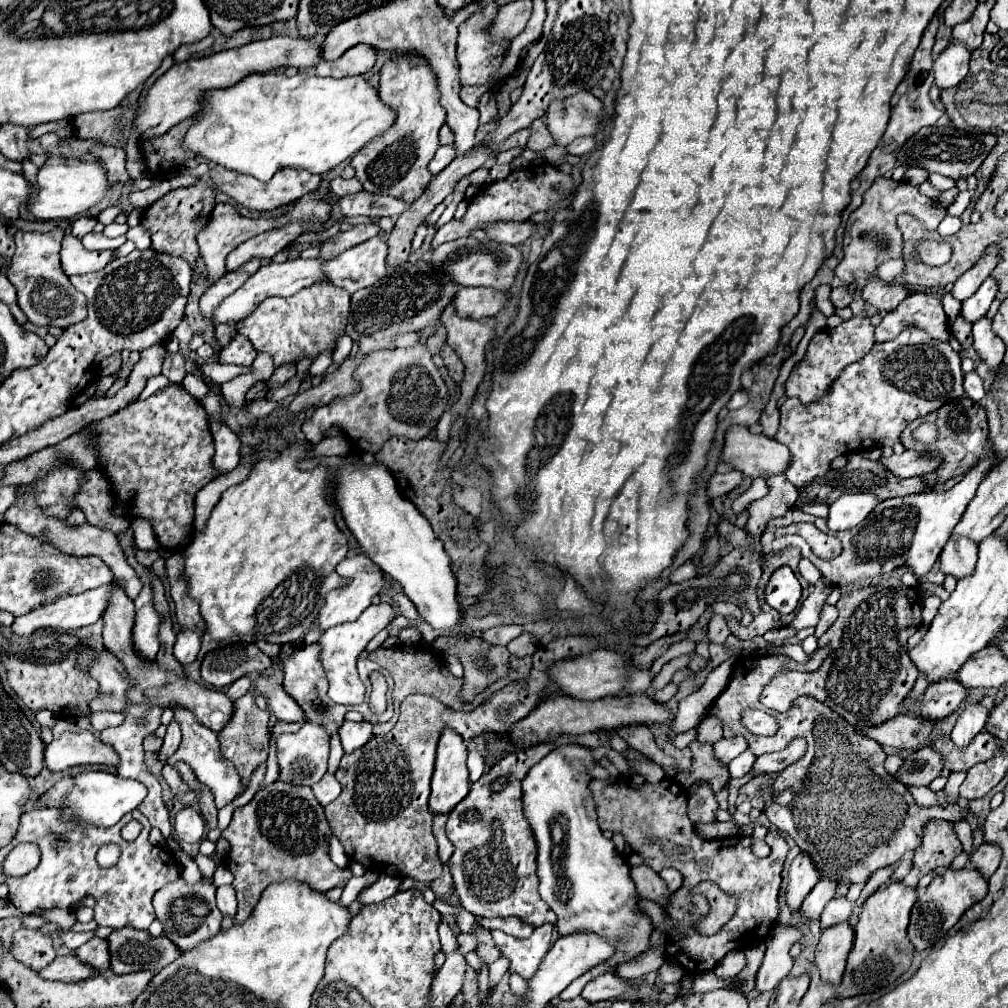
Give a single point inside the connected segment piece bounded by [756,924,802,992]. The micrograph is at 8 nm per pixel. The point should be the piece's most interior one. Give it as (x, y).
(777, 962)

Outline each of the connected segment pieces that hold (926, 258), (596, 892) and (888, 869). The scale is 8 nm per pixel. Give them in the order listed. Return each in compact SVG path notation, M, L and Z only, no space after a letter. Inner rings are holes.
M922 240L916 248L916 258L930 266L942 266L950 260L952 250L946 242L934 242L934 240Z
M564 744L554 748L546 758L542 758L522 780L522 790L524 790L524 816L528 818L534 836L536 836L536 846L538 846L538 878L540 886L538 892L542 900L556 912L556 930L560 936L568 936L580 930L594 932L602 938L606 938L610 944L616 946L616 952L622 952L626 960L634 960L642 956L650 946L652 946L652 932L654 932L654 922L652 918L640 908L638 904L638 894L634 888L634 882L630 878L630 866L620 858L616 852L612 840L602 836L602 830L598 828L596 822L596 808L594 800L588 794L588 768L594 764L594 754L590 748L580 746L580 744ZM556 844L566 844L564 852L564 876L558 878L554 866L552 866L552 848Z
M898 863L890 864L890 866L884 866L884 868L880 868L880 870L876 870L874 874L872 874L872 878L868 880L868 884L866 884L866 888L862 890L862 894L860 894L860 898L858 898L858 906L862 906L864 902L866 902L866 898L874 892L874 890L878 890L882 884L886 884L888 880L890 880L890 876L892 876L892 872L896 870Z

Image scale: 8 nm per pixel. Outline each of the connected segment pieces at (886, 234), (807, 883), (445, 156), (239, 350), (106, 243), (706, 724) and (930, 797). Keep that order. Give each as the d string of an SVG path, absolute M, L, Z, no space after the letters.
M884 176L876 178L870 190L864 194L864 202L858 210L850 214L848 226L846 226L846 236L844 236L844 258L836 266L836 276L846 282L854 284L856 288L862 290L872 278L876 278L876 268L890 258L904 258L904 240L902 232L896 226L896 216L908 212L922 220L928 230L936 230L942 218L946 216L946 208L936 208L930 198L918 192L916 186L908 182L894 182Z
M800 852L790 866L790 888L786 894L786 902L792 910L798 910L804 902L804 898L808 896L808 892L814 888L814 884L818 882L818 868L814 866L814 862L810 860L810 856L806 852Z
M440 146L428 168L430 168L430 172L436 176L436 174L440 174L440 172L442 172L454 158L456 158L456 150L454 150L454 146Z
M240 334L226 348L222 348L218 354L220 364L235 364L245 367L250 367L254 358L256 358L256 350L252 348L250 340L246 340Z
M90 232L90 234L86 234L86 236L82 238L82 244L84 244L88 250L116 250L116 248L120 248L124 242L126 242L126 236L106 238L104 234L96 234L96 232Z
M706 716L698 724L698 740L706 744L714 744L718 742L718 738L722 738L722 722L714 716Z
M914 786L914 788L910 788L910 792L914 794L914 800L920 806L932 806L932 804L936 804L936 794L930 788L926 788L926 786L922 786L922 788Z

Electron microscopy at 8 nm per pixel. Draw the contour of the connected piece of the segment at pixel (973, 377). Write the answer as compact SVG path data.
M976 372L966 374L966 378L964 378L964 390L966 390L966 394L974 402L982 402L982 398L984 398L984 386L982 386L982 378Z

